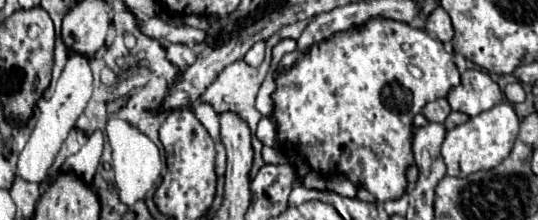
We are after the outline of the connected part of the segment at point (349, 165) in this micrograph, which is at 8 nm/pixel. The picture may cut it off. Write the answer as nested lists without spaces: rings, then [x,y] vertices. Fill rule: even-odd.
[[[372,17],[360,27],[334,33],[326,41],[314,43],[292,67],[278,73],[272,93],[272,121],[276,123],[280,151],[288,155],[284,147],[292,147],[294,153],[298,151],[308,161],[312,171],[324,177],[344,175],[354,185],[370,191],[378,203],[400,199],[406,189],[406,169],[414,165],[412,119],[426,103],[446,97],[458,81],[460,75],[454,65],[454,55],[438,39],[408,23]]]

